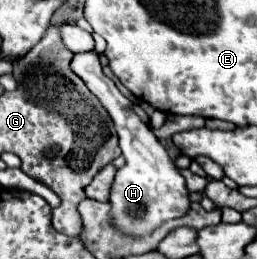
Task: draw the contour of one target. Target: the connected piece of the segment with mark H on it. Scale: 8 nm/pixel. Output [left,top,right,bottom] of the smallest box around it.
[71,52,191,236]

